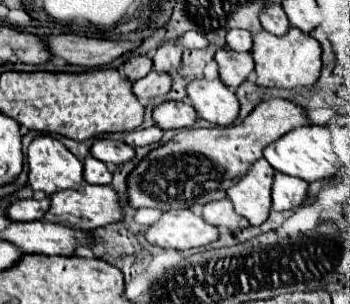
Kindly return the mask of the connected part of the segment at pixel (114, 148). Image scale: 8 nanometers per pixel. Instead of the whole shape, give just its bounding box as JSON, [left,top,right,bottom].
[91,138,135,166]

